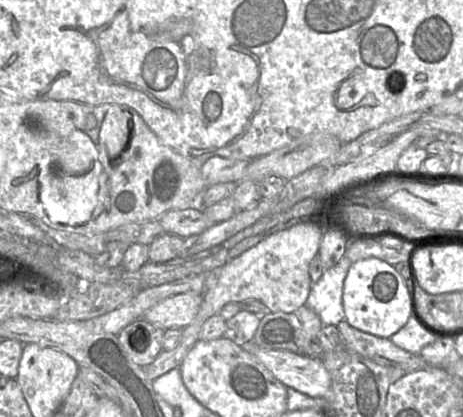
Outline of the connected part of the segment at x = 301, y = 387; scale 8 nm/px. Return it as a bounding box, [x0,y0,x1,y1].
[252,346,330,399]

